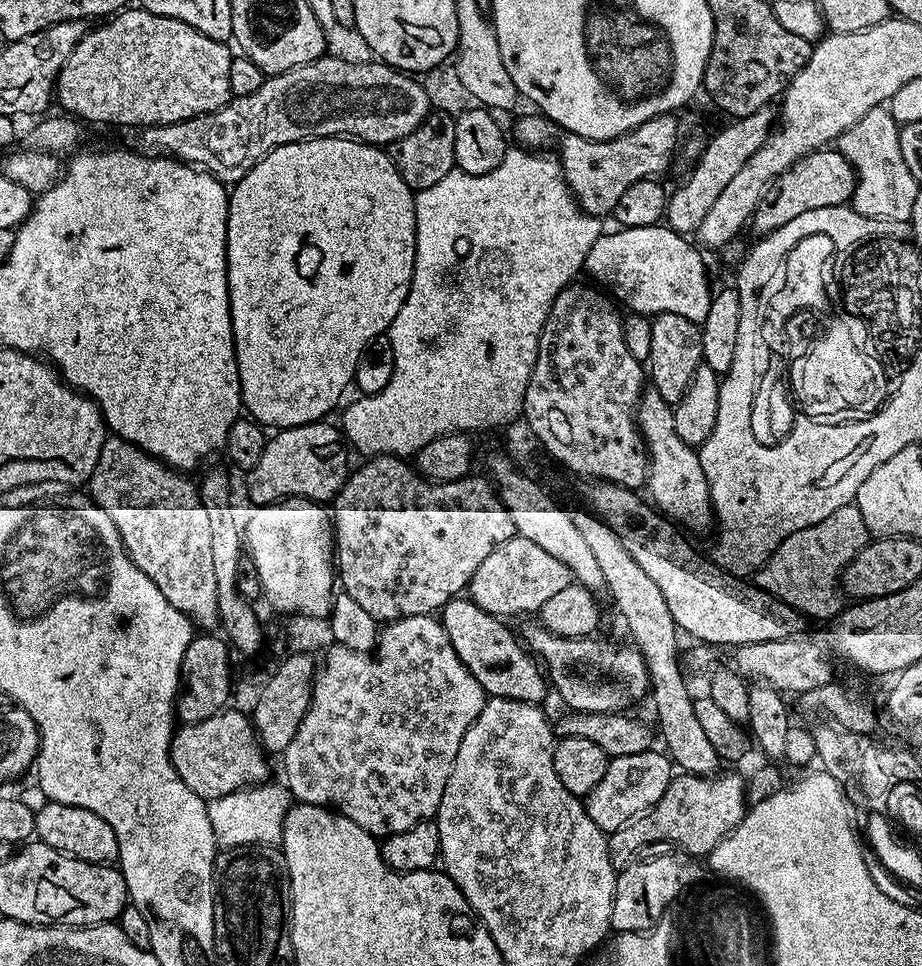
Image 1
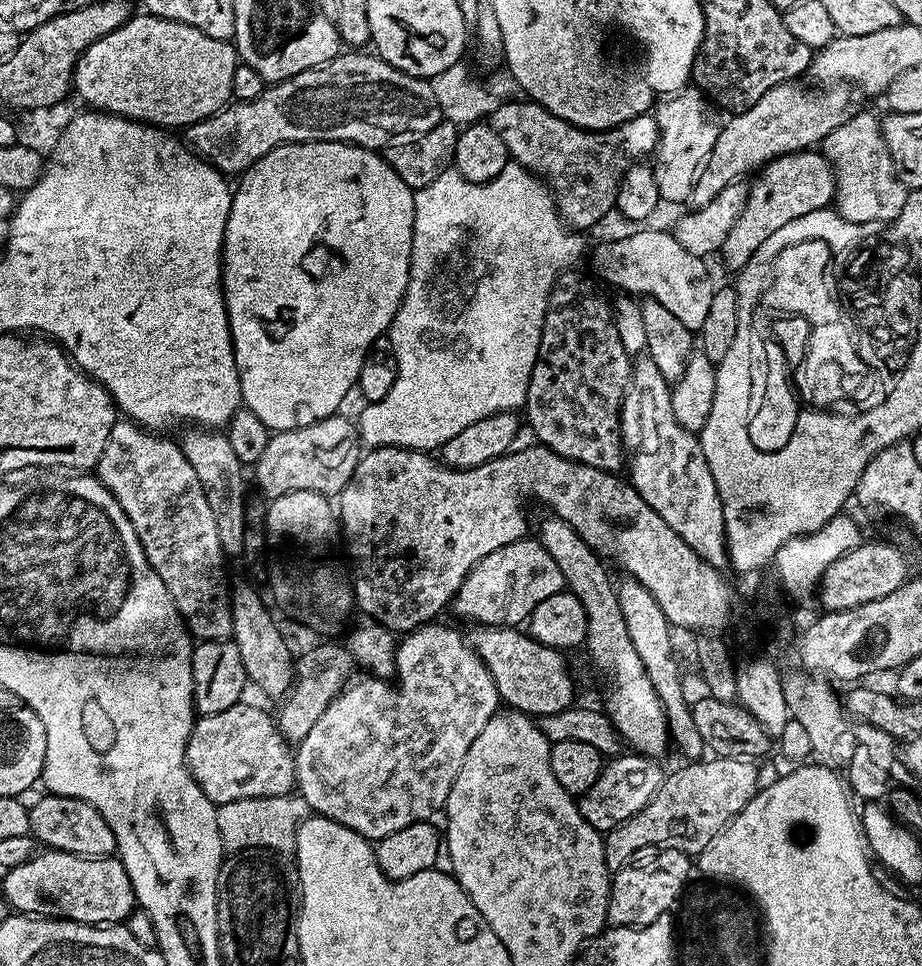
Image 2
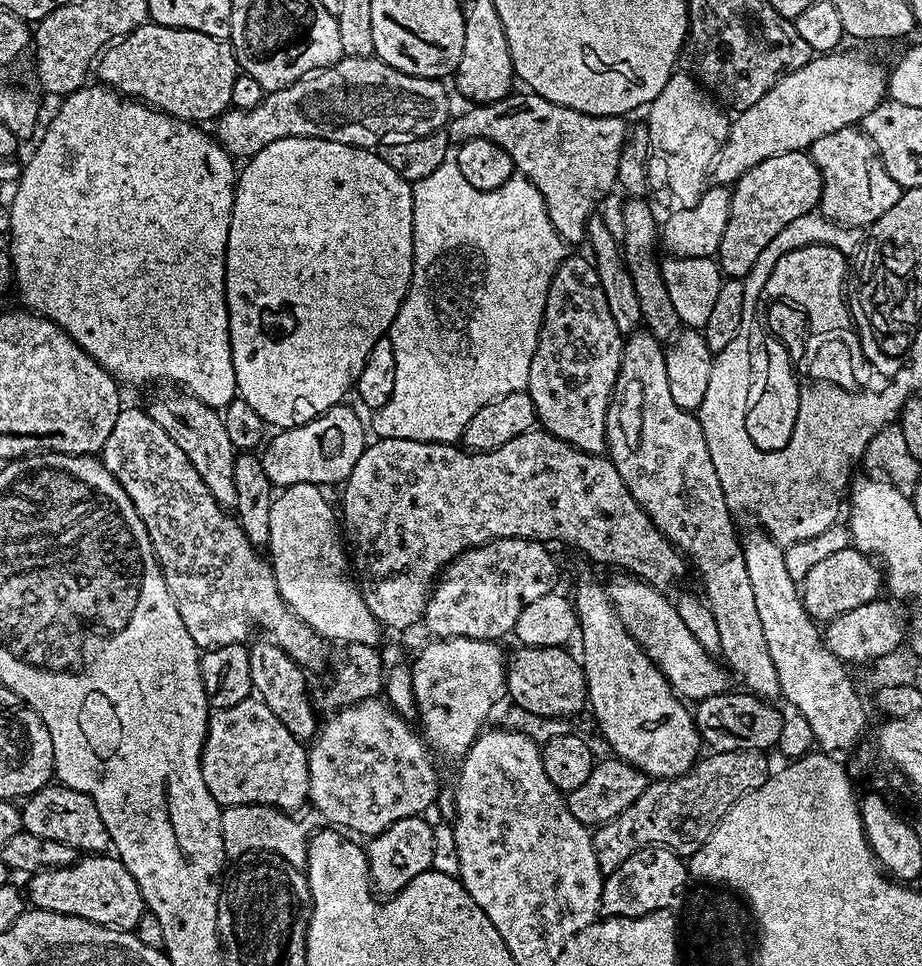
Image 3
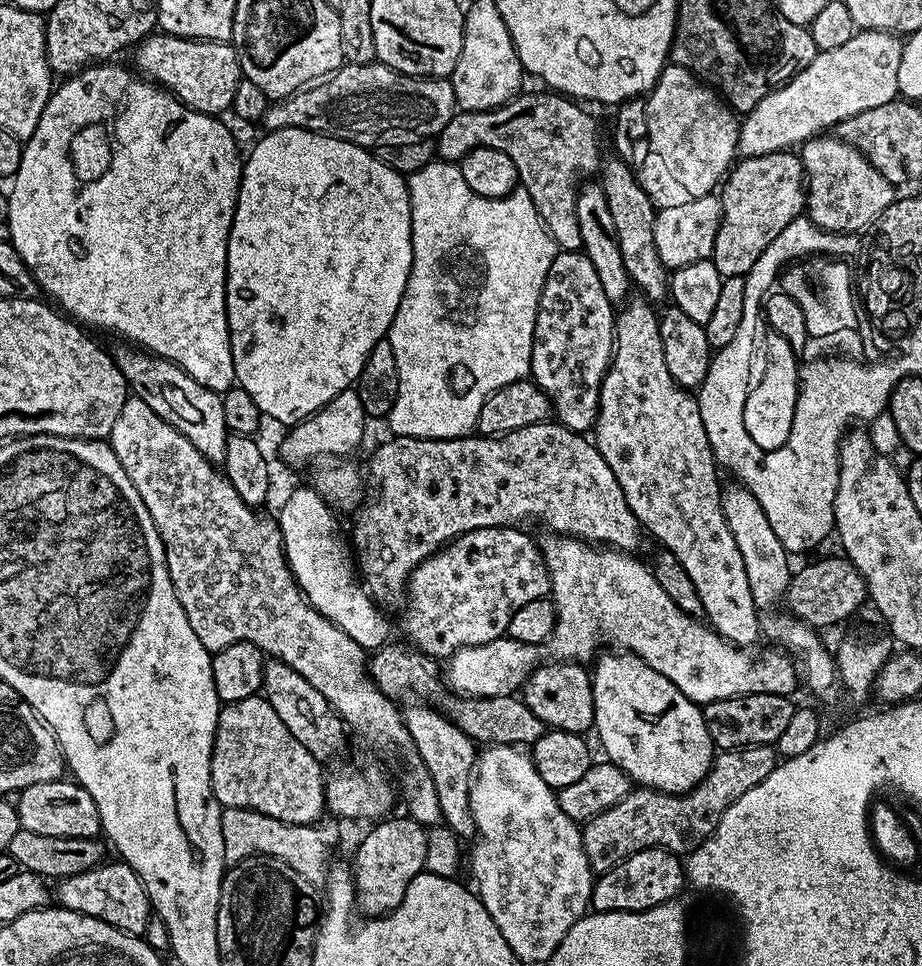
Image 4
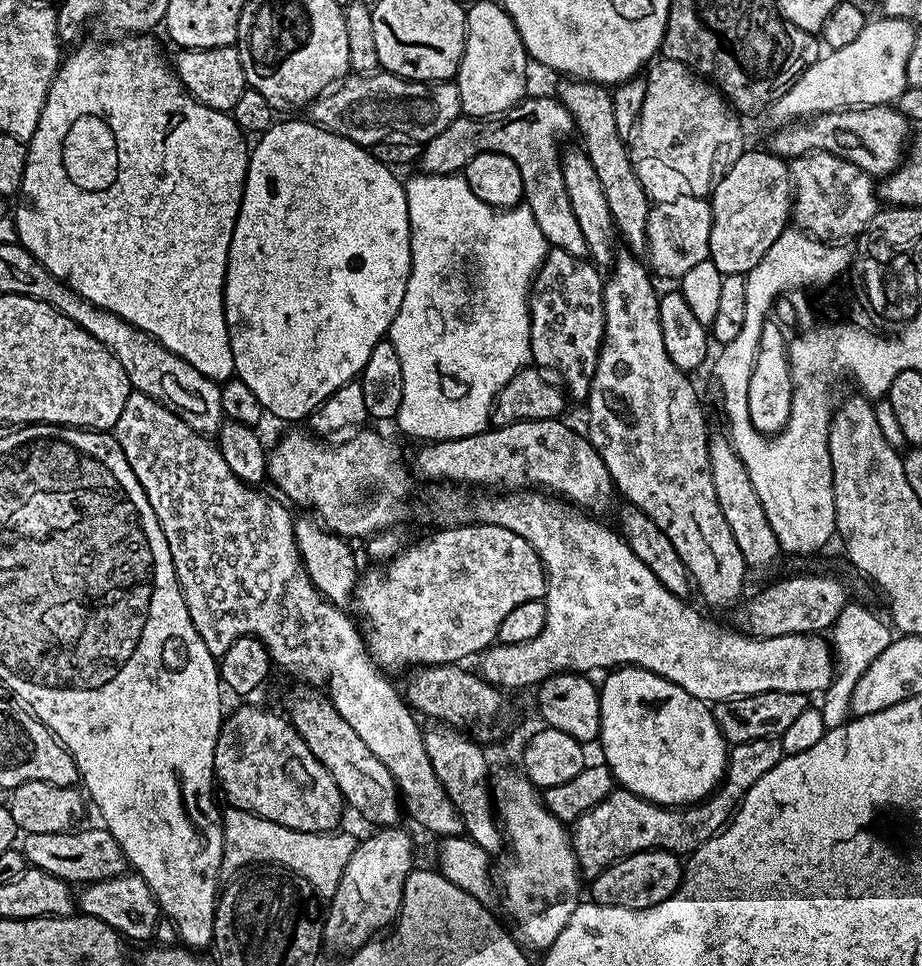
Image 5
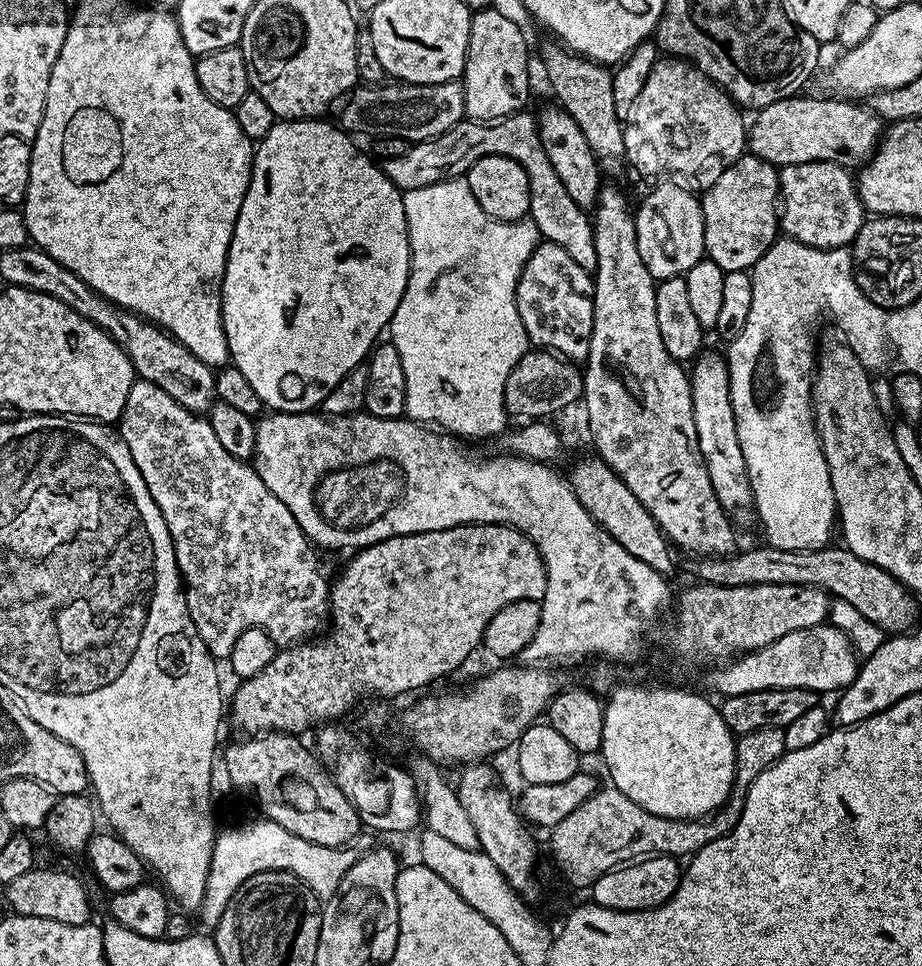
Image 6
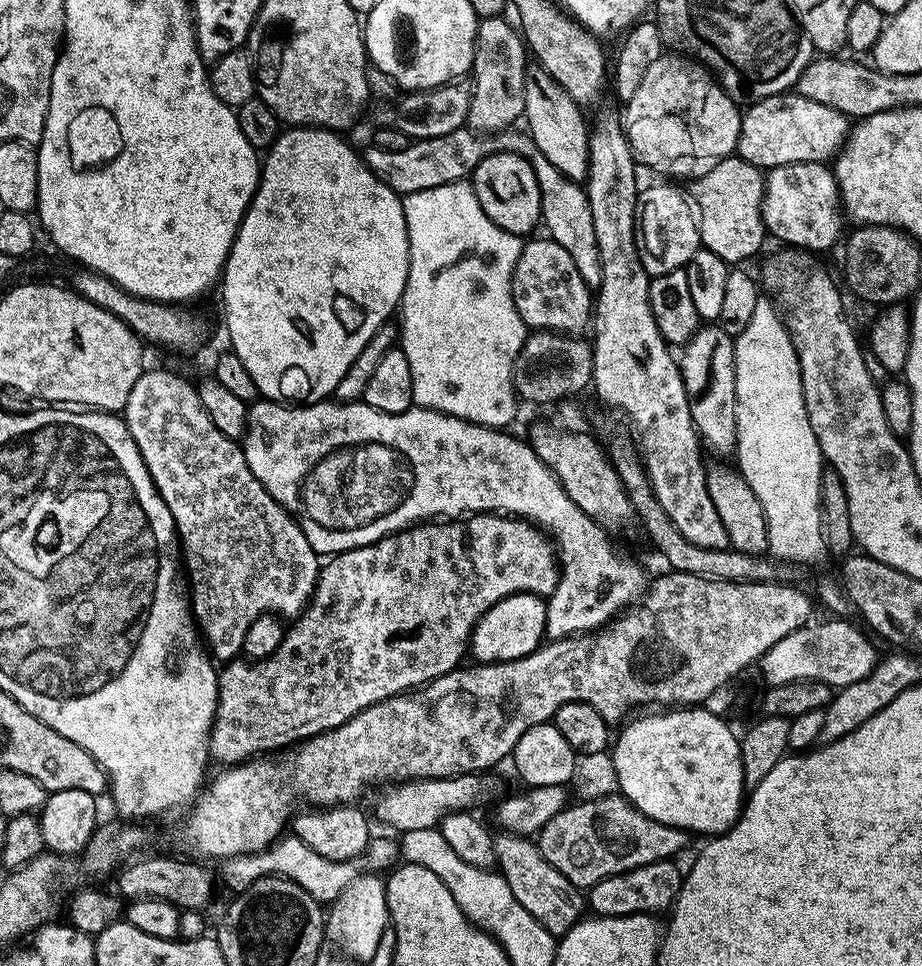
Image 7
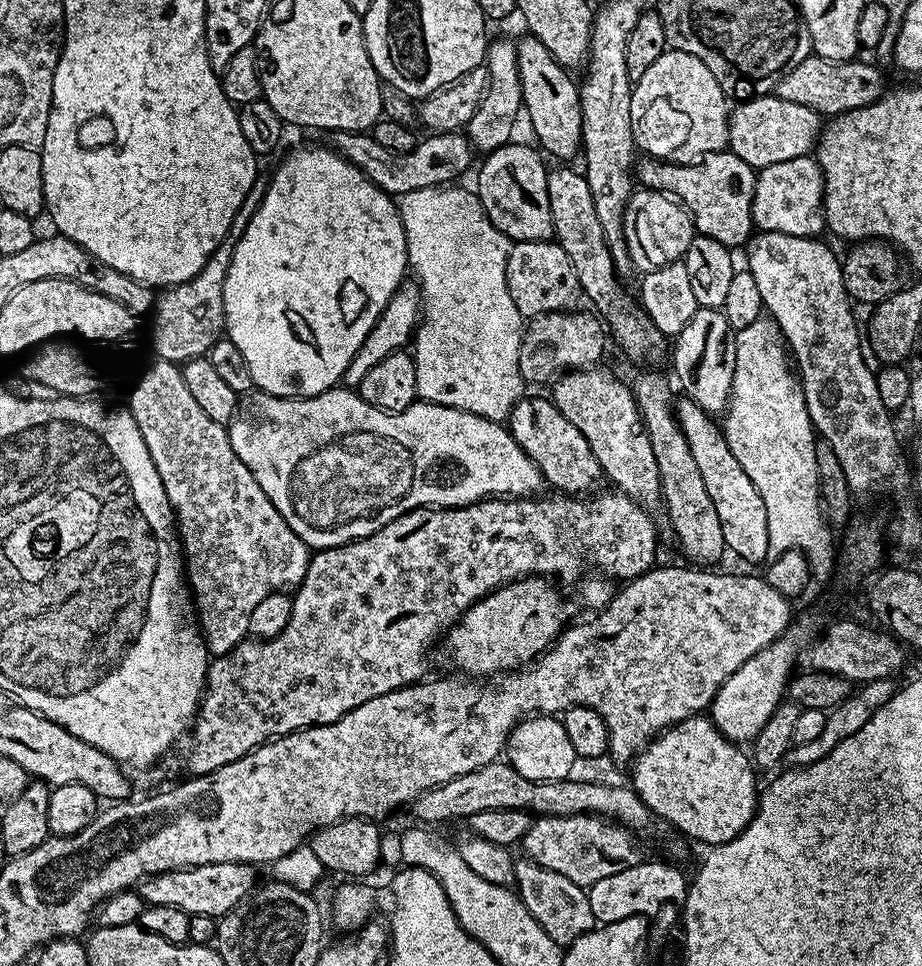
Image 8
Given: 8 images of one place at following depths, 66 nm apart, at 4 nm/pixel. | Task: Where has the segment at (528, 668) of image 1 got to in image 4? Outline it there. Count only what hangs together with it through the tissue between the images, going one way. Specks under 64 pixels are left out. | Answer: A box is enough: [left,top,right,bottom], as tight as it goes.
[522,662,595,733]

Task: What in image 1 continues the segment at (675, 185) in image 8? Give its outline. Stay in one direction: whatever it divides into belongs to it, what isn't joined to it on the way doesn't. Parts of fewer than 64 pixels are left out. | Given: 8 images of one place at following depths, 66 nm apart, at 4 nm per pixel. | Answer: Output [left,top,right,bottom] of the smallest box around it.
[750,150,856,237]

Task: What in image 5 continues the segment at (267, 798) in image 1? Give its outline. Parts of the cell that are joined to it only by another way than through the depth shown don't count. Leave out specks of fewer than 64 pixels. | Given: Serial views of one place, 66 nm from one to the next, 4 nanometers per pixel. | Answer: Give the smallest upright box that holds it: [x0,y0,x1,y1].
[222,806,358,898]

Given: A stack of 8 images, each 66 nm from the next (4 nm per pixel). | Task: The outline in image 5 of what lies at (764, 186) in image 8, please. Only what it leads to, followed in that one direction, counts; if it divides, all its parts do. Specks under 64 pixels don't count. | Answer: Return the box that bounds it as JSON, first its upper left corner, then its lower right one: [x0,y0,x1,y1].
[788,152,877,241]

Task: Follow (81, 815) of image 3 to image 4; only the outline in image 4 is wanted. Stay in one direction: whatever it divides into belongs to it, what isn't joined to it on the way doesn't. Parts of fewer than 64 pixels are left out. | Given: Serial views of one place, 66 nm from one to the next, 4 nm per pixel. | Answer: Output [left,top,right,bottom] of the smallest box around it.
[14,778,101,838]

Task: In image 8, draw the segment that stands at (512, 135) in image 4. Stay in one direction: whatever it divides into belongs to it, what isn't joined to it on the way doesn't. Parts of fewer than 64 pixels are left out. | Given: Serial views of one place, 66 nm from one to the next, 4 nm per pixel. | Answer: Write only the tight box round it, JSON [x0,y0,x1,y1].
[330,131,666,360]

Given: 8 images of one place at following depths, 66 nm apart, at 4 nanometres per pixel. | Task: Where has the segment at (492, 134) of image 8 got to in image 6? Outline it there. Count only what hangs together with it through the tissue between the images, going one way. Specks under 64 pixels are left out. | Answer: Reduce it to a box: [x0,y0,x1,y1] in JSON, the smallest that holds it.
[464,6,528,122]

